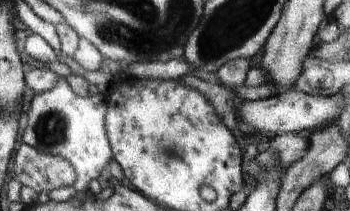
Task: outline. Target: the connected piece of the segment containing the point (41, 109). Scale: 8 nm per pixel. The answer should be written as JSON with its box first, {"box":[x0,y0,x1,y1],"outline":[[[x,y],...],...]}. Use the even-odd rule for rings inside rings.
{"box":[23,77,112,191],"outline":[[[61,77],[52,90],[34,95],[30,102],[23,142],[40,152],[68,160],[77,176],[73,185],[77,191],[86,191],[90,181],[97,179],[104,166],[112,160],[104,101],[103,96],[76,94],[67,80]]]}

